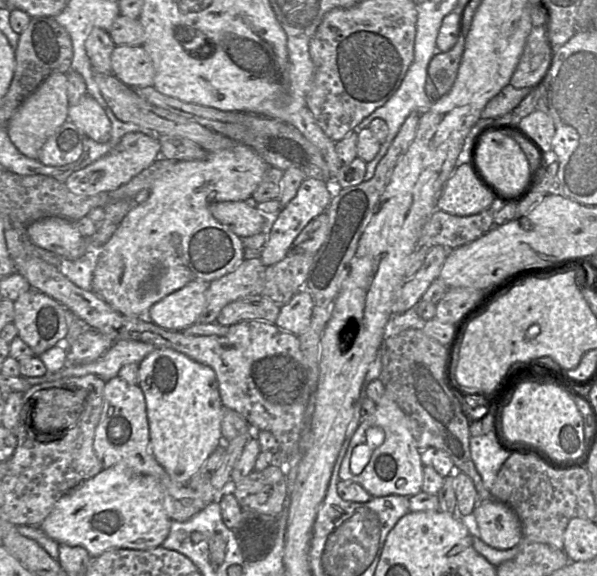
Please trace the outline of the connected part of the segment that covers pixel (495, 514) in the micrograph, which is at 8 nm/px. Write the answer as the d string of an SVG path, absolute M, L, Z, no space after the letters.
M490 498L487 501L478 502L469 521L473 528L473 536L479 538L488 546L498 550L509 550L518 546L523 540L522 527L519 517L515 511L507 504Z

